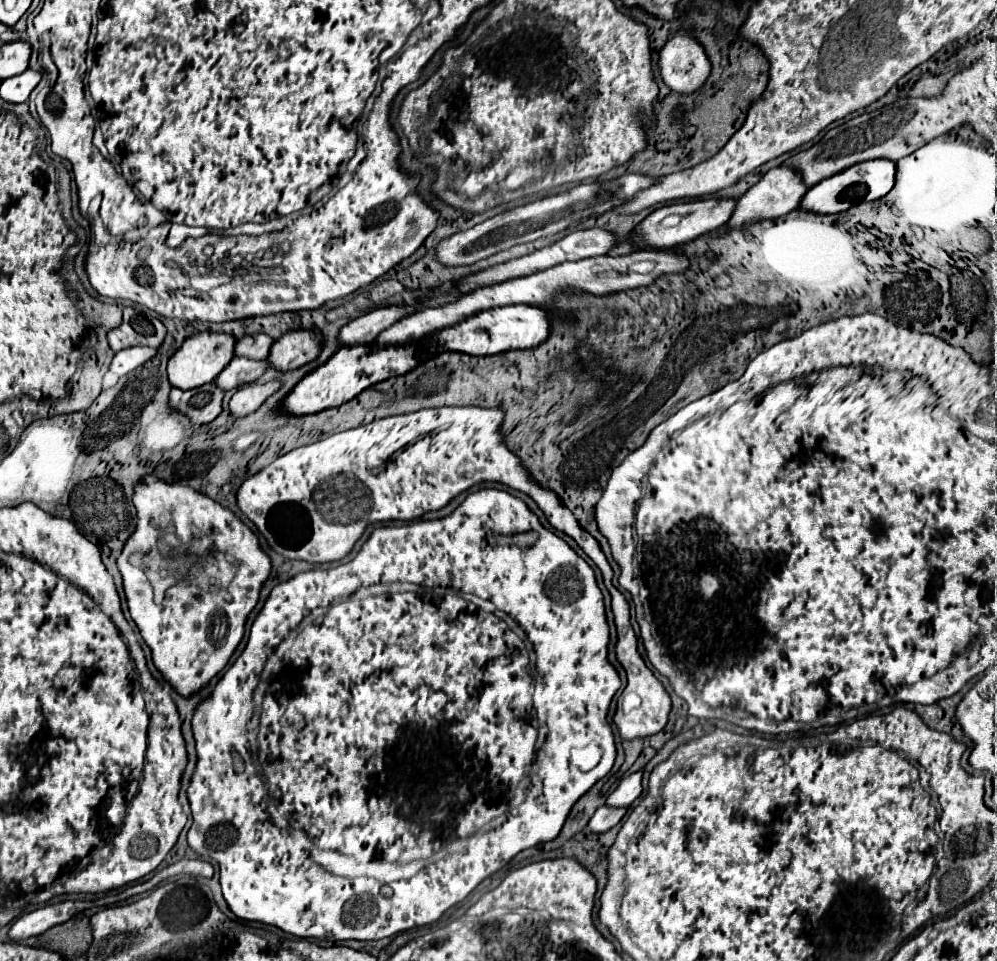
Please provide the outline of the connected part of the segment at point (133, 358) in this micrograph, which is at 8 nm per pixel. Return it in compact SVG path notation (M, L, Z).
M129 347L129 349L123 349L119 353L115 353L111 365L109 365L109 371L103 379L103 387L111 387L117 383L117 379L121 379L123 375L135 371L137 367L141 367L145 361L149 361L157 351L155 349L149 349L149 347Z

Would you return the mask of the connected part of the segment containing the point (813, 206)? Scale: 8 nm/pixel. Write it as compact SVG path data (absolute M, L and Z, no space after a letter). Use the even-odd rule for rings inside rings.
M877 159L877 161L865 161L857 167L845 169L833 177L829 177L827 181L817 183L815 187L811 187L805 197L801 199L799 209L801 211L809 211L809 213L819 213L819 215L833 215L833 213L841 213L851 209L853 205L859 205L863 201L877 201L883 199L895 183L895 163L887 161L887 159Z

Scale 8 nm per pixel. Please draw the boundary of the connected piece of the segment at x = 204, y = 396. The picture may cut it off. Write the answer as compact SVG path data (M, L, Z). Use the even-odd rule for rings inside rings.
M205 383L189 391L171 389L169 393L171 409L185 415L193 425L211 423L223 409L221 401L223 391L215 383Z

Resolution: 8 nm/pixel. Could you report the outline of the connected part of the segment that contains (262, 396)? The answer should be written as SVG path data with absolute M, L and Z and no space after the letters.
M271 381L265 385L243 385L237 389L237 393L231 397L229 401L229 415L231 417L247 417L251 413L255 413L265 399L279 387L279 383Z

